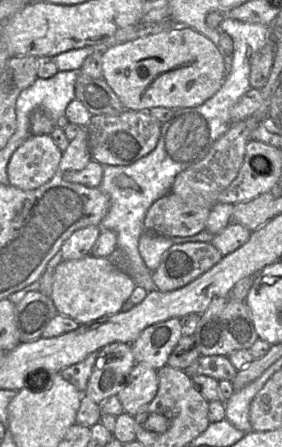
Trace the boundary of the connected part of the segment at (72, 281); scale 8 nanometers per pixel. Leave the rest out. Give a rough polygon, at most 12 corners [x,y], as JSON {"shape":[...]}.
{"shape":[[91,253],[54,269],[57,312],[80,325],[114,315],[136,287]]}

